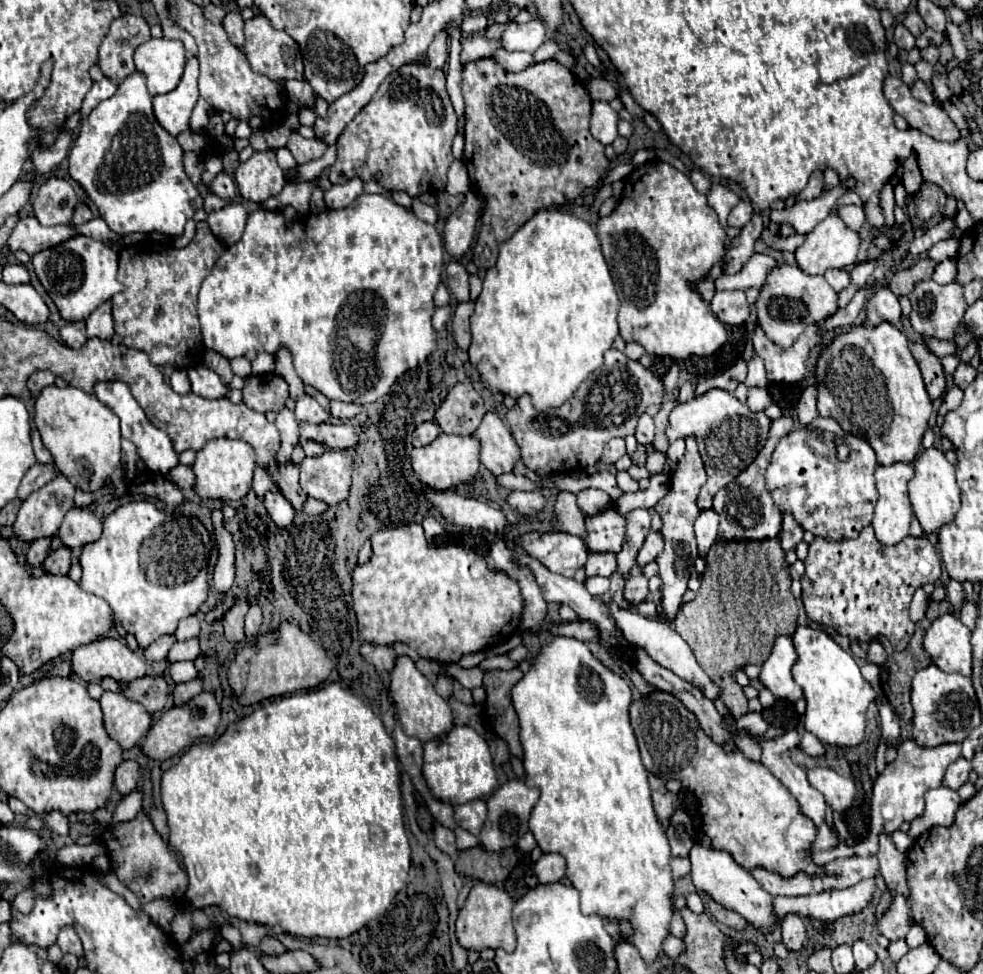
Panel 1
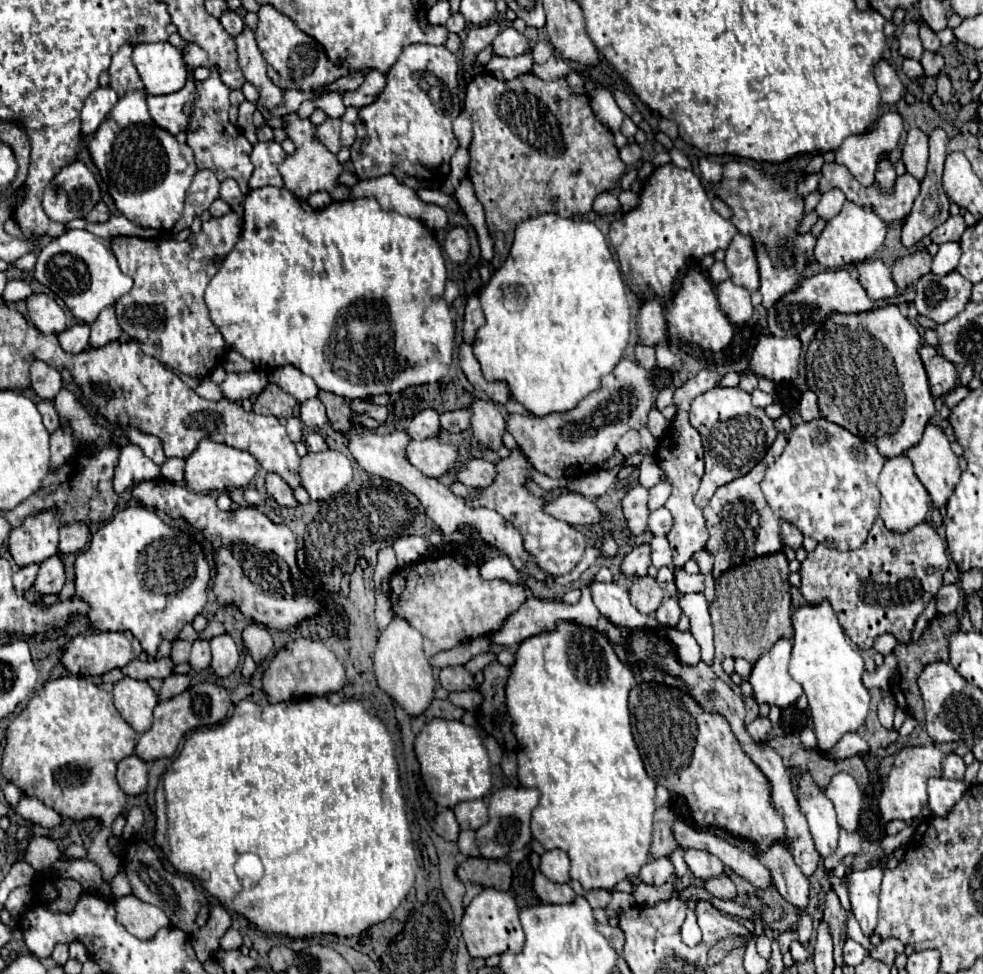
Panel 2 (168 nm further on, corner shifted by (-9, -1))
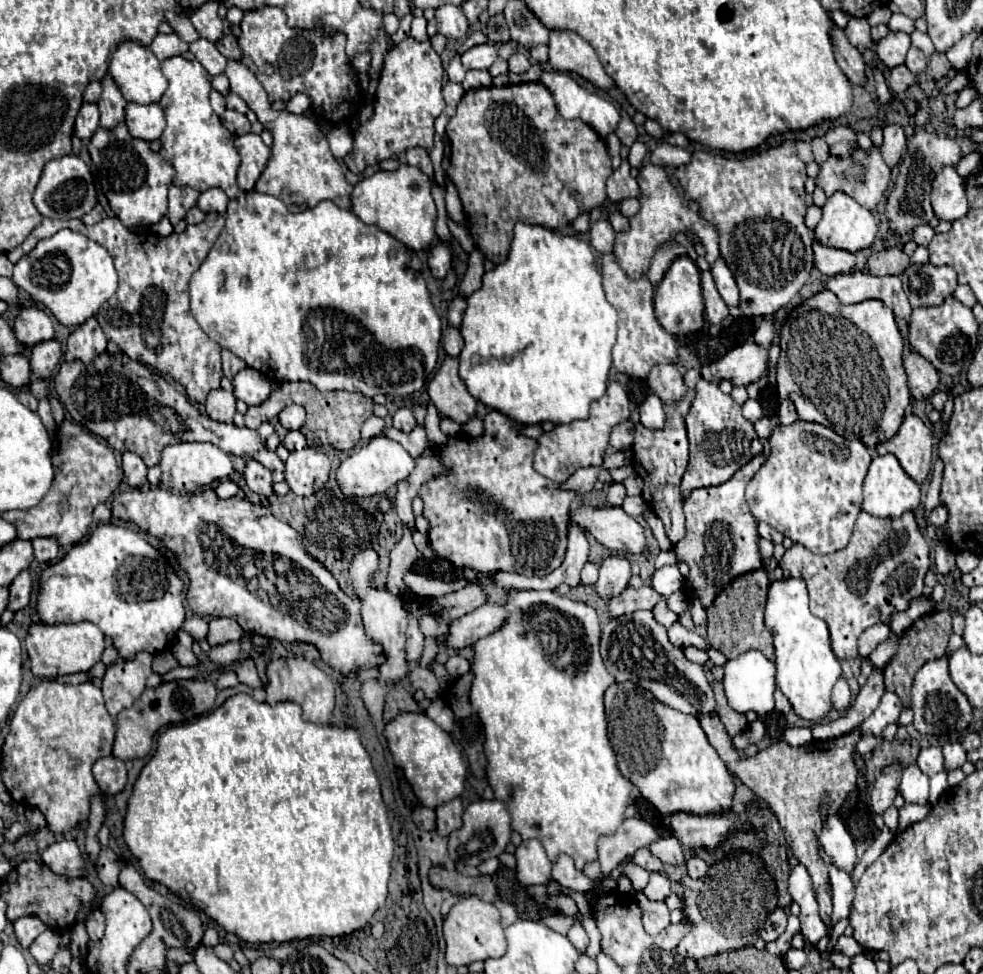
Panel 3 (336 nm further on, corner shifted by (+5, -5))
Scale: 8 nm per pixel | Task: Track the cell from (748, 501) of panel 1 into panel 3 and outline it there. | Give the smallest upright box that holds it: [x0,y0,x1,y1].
[674,454,764,608]

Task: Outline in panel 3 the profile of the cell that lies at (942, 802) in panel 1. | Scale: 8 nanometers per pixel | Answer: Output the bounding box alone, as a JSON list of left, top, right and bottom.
[900,764,930,806]

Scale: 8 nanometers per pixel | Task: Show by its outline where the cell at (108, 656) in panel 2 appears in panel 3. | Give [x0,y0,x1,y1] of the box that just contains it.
[26,622,106,680]

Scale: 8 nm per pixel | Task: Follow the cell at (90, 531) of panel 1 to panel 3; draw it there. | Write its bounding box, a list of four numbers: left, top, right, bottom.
[34,538,58,562]

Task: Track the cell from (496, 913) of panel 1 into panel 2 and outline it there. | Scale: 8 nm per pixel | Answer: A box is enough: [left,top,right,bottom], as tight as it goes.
[460,888,524,958]

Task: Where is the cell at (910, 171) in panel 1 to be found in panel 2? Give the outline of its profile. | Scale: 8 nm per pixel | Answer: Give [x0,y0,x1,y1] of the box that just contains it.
[902,128,928,182]

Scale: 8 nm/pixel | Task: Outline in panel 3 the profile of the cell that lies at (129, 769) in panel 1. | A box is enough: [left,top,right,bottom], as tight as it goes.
[92,756,128,796]

